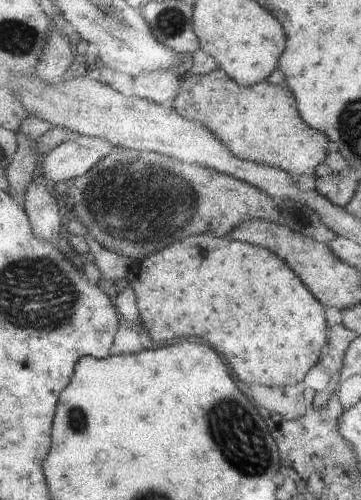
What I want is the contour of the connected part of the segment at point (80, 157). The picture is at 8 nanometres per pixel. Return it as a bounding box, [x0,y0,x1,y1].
[41,134,113,185]

